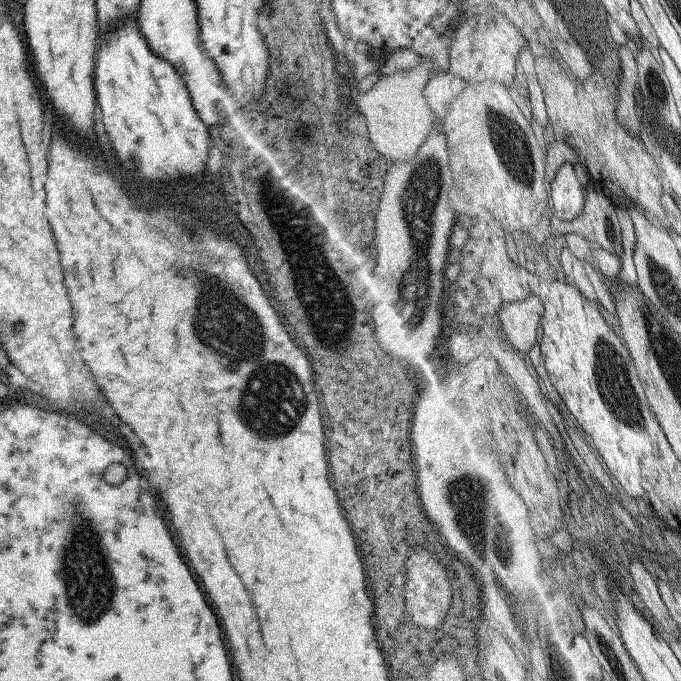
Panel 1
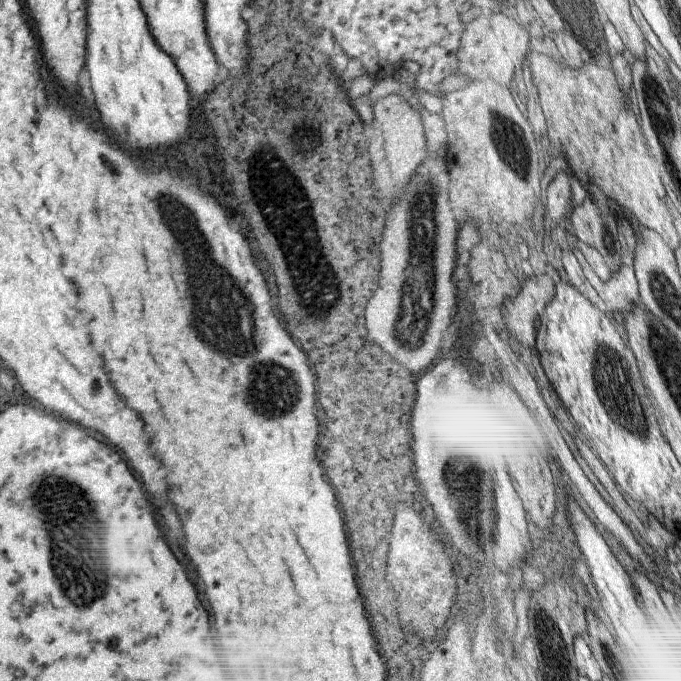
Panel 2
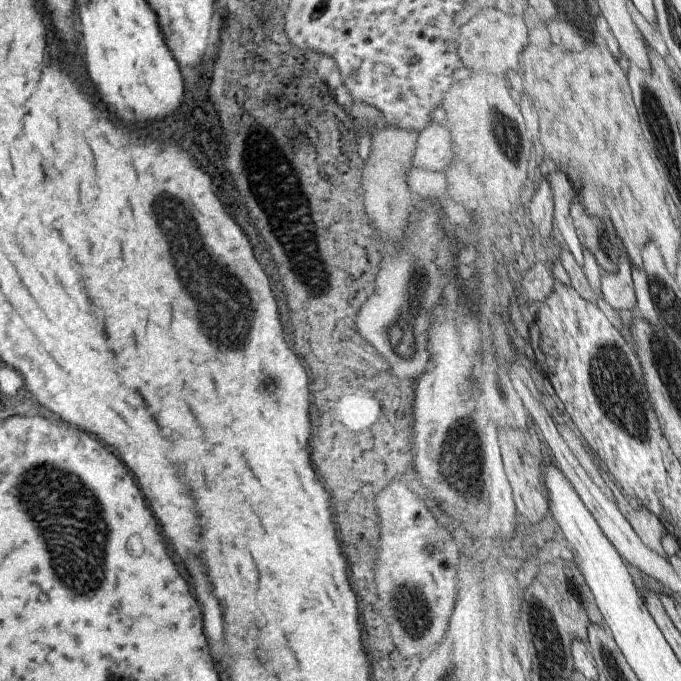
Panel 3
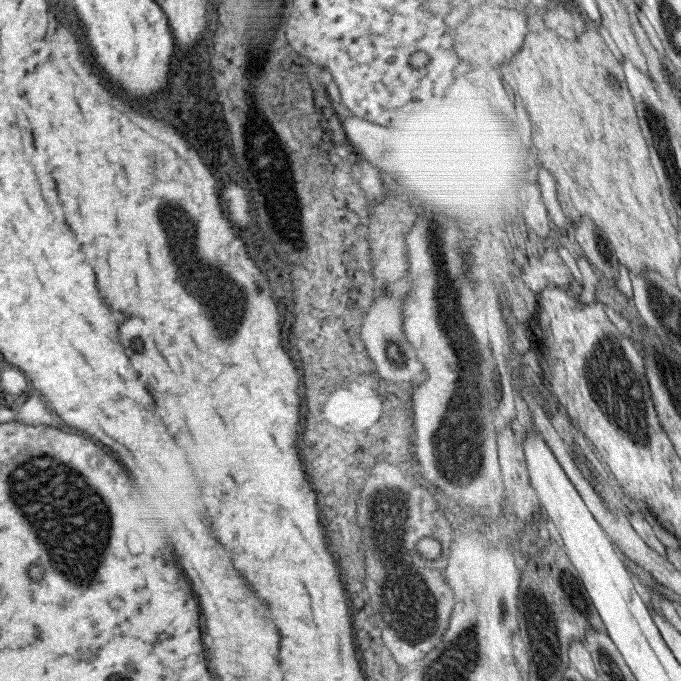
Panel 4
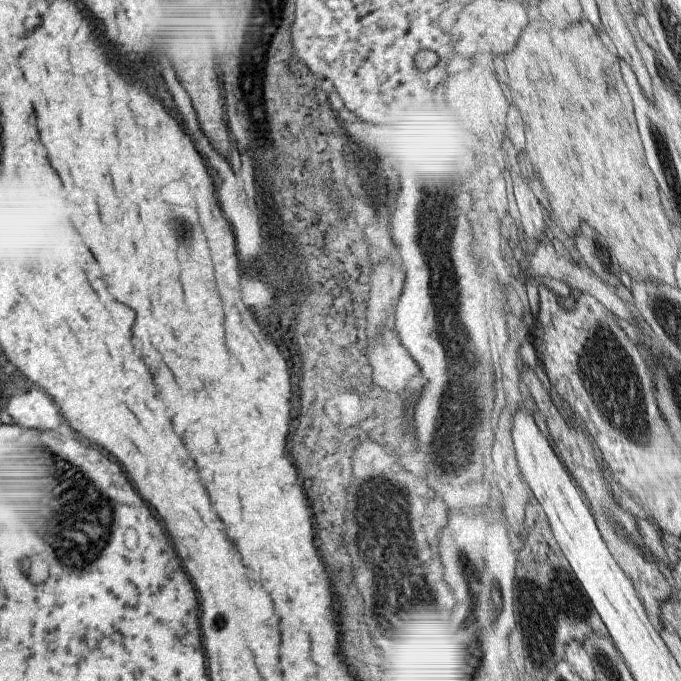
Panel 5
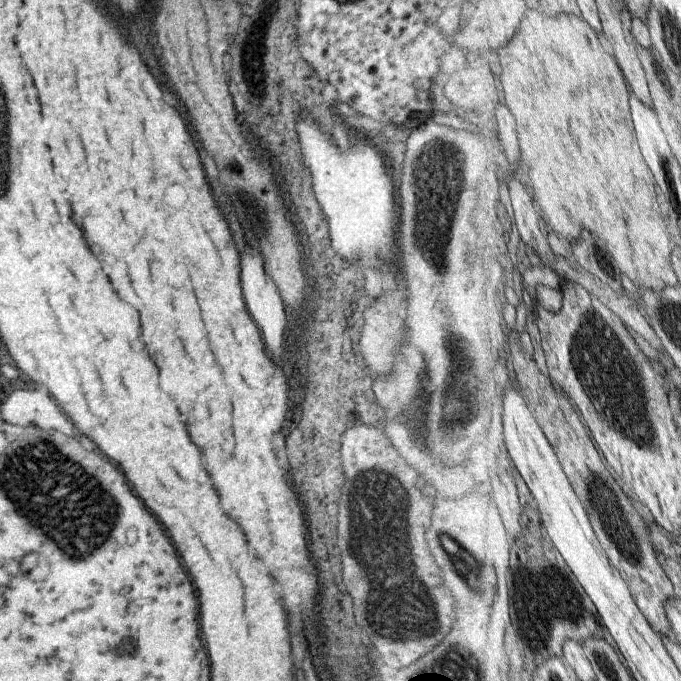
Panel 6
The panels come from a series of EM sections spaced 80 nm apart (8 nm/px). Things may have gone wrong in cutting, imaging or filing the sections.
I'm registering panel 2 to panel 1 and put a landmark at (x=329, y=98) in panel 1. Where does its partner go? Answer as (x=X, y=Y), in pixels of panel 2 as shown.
(x=332, y=103)

